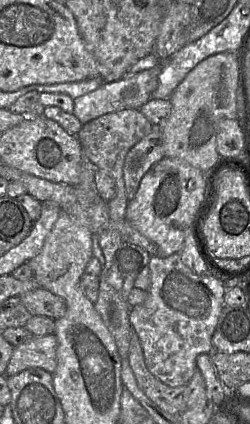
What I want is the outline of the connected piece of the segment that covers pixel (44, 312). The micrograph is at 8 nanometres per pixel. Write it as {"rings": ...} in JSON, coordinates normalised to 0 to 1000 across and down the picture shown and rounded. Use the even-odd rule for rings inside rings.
{"rings":[[[172,679],[100,689],[76,700],[132,745],[188,745],[224,755],[264,736],[256,708]]]}

